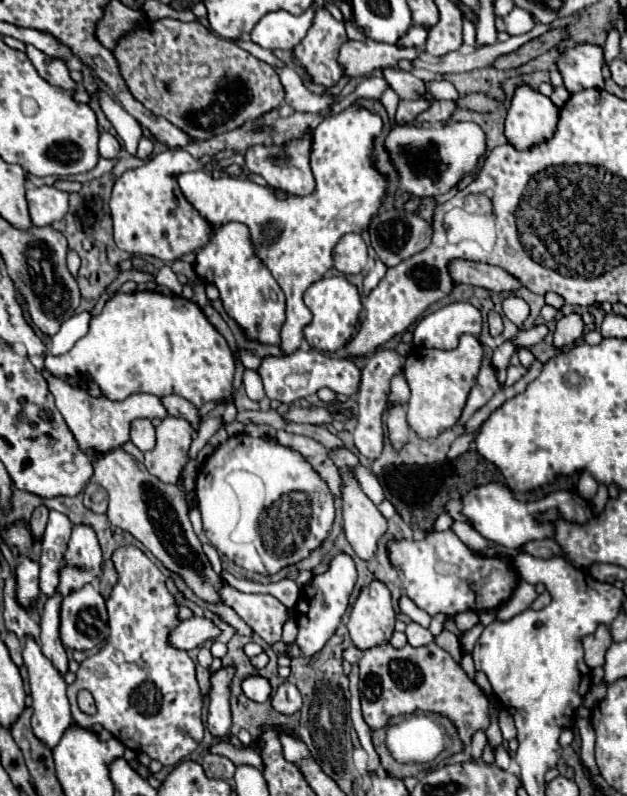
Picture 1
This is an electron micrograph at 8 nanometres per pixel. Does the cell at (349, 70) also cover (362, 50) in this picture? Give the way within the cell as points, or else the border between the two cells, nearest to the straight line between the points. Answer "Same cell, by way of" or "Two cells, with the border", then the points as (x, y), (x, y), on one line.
Same cell, by way of (358, 58)

